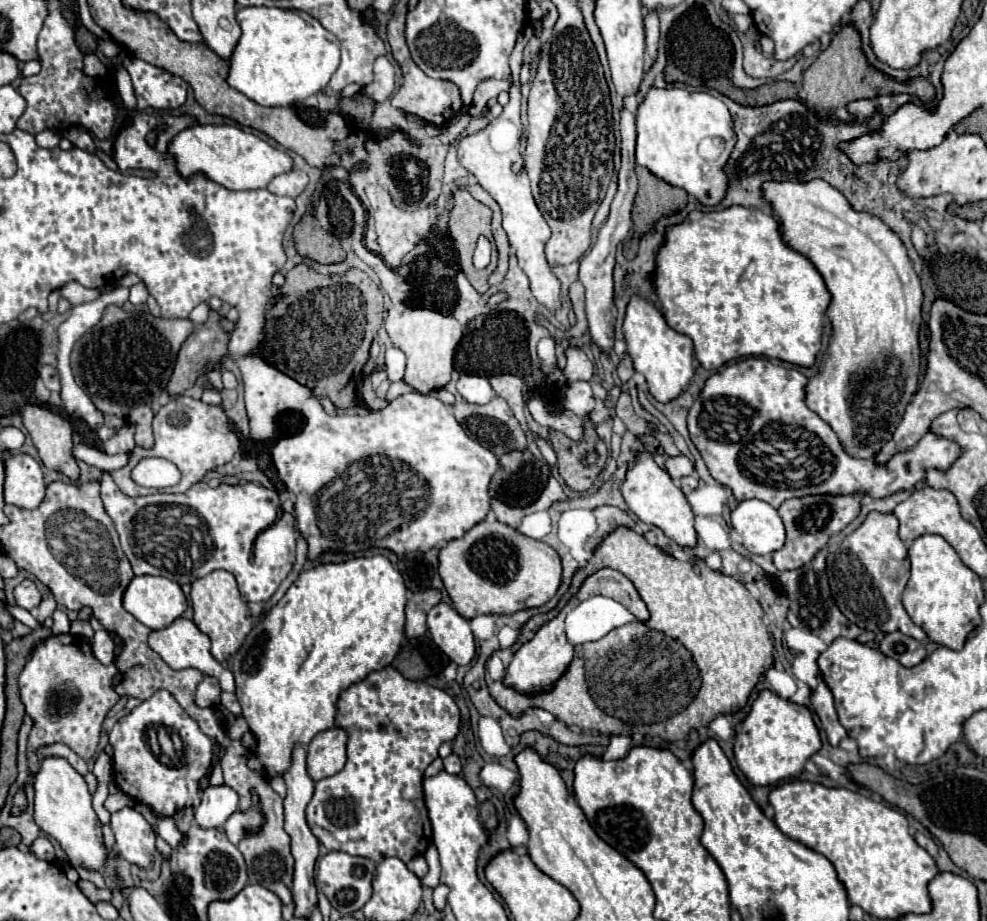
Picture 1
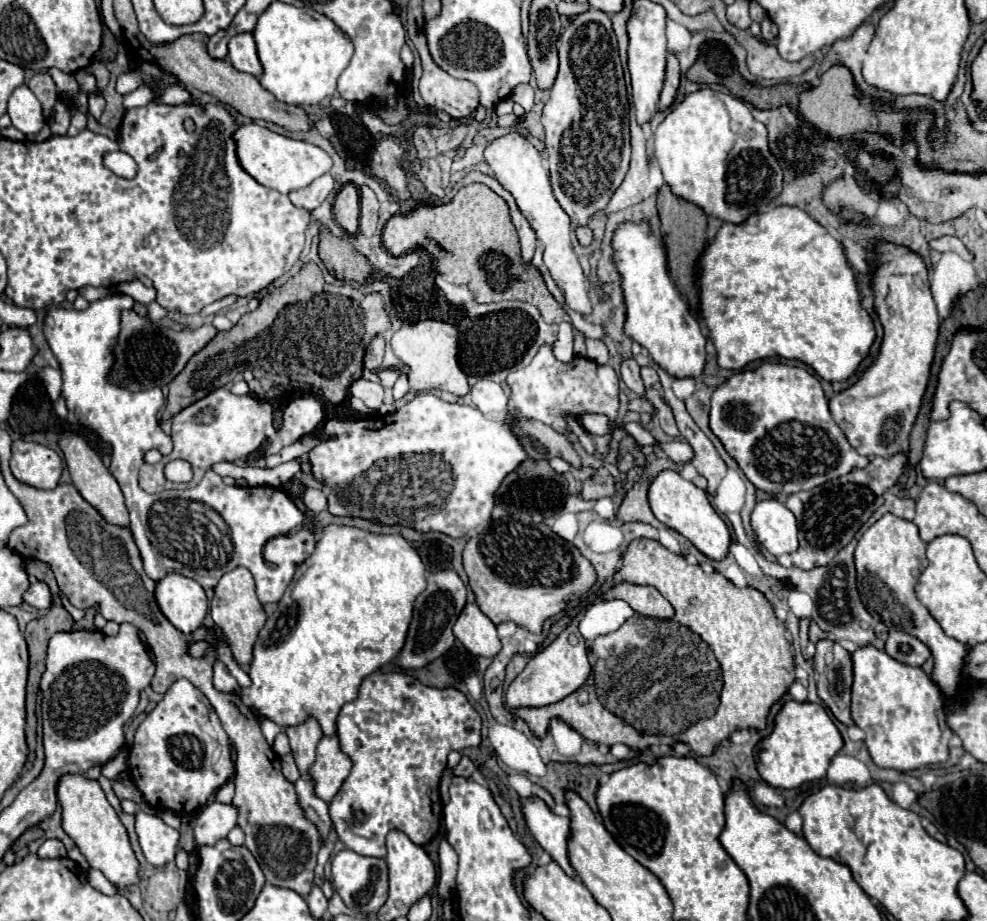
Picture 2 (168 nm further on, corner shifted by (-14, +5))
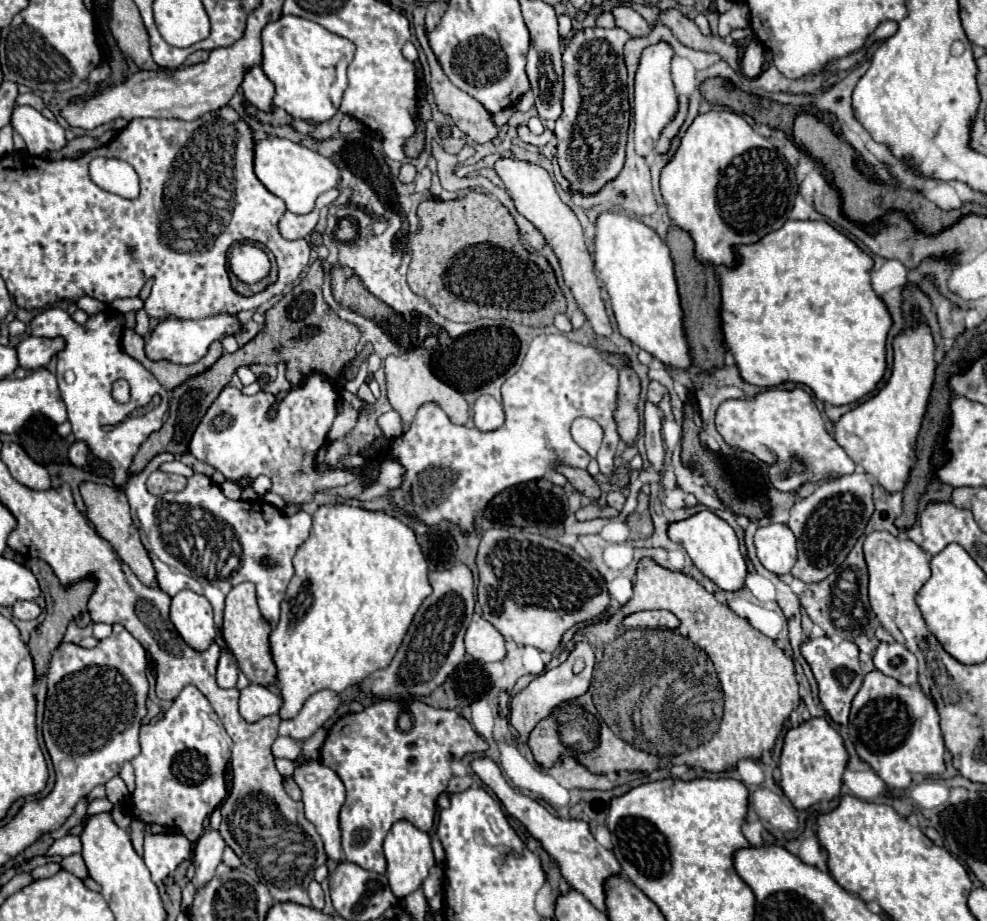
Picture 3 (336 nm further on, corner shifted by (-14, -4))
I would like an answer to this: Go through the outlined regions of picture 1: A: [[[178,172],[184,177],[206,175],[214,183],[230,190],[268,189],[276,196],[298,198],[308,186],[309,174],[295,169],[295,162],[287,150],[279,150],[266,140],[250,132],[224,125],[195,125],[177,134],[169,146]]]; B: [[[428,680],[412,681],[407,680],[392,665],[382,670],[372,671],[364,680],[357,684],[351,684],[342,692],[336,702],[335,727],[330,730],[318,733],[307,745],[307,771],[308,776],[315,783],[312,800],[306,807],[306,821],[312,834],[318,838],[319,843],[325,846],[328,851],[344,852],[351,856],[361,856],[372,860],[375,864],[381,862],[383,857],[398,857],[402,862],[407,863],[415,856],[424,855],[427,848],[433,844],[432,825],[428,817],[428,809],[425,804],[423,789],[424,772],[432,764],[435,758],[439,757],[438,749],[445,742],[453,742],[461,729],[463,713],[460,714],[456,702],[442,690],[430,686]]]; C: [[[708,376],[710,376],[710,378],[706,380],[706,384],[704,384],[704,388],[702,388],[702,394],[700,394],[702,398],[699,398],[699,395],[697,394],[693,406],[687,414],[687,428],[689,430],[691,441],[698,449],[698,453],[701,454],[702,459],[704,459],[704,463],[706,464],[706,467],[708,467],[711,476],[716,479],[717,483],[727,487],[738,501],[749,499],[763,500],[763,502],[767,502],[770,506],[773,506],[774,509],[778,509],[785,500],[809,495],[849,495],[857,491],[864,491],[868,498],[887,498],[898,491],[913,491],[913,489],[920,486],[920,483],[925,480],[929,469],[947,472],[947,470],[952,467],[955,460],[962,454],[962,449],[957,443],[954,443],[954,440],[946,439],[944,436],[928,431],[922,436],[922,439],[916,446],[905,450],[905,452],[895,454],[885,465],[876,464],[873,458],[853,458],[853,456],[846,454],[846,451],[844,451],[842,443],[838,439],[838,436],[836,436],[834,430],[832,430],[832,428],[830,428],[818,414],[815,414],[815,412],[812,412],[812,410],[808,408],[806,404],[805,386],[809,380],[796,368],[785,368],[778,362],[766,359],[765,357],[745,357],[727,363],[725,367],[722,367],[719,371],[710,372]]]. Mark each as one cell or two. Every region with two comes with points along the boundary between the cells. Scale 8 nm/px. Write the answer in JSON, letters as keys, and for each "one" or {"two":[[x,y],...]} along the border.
{"A":{"two":[[295,169],[277,175],[267,185],[267,188]]},"B":{"two":[[335,727],[341,727],[345,731],[345,764],[336,773],[314,782]]},"C":"one"}

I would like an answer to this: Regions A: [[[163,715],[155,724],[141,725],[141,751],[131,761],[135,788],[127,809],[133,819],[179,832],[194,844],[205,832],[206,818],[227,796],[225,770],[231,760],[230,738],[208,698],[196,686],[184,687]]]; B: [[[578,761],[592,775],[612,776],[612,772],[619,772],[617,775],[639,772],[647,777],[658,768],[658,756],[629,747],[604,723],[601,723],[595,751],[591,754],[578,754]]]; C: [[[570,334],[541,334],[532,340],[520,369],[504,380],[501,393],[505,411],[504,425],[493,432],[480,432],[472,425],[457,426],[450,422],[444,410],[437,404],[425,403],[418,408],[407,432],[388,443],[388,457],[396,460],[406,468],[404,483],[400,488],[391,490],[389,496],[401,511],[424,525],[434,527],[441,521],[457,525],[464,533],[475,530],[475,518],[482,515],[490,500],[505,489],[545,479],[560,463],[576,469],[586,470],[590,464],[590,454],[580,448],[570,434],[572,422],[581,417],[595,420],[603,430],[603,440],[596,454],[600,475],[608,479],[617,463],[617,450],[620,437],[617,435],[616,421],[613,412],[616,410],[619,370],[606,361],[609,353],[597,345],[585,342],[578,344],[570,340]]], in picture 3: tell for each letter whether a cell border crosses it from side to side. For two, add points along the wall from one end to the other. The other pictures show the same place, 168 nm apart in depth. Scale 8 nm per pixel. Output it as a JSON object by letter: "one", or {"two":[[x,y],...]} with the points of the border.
{"A":"one","B":"one","C":"one"}

